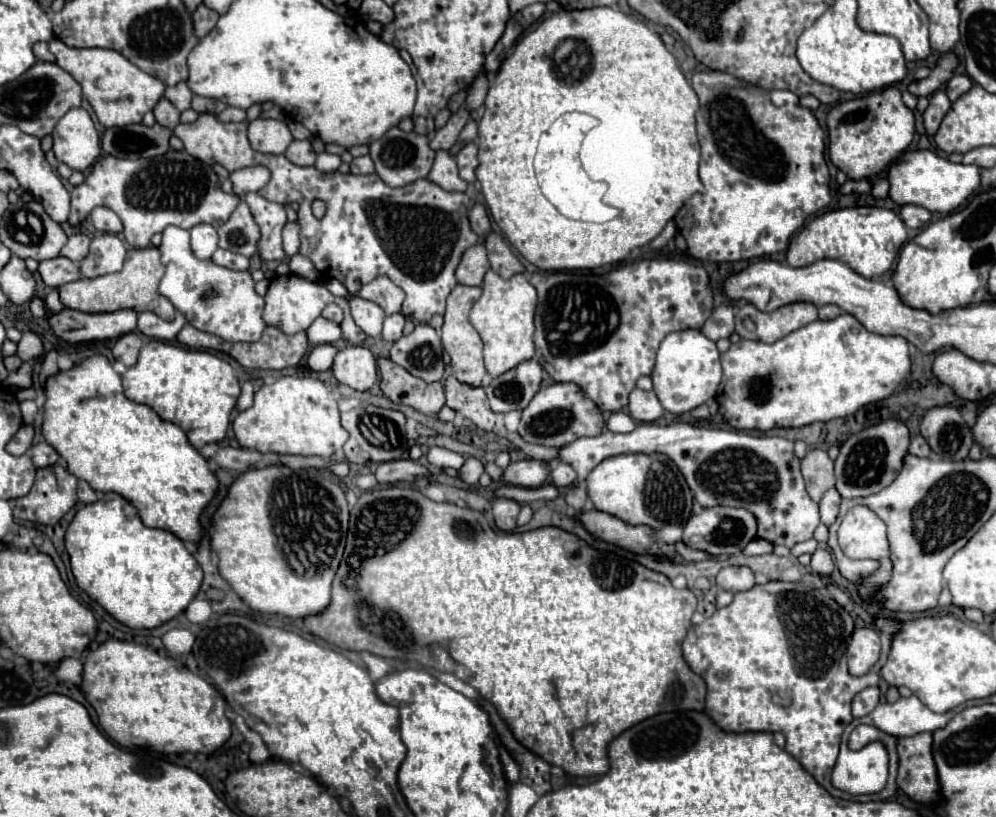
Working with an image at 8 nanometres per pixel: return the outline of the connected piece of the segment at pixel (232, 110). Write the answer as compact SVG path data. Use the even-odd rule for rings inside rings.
M226 107L218 117L222 121L246 121L246 111L238 107Z

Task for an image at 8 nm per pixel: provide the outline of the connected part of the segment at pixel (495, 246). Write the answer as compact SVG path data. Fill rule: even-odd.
M490 233L486 237L486 249L488 249L488 259L490 259L492 269L502 279L510 279L512 275L518 275L518 273L526 271L524 265L520 263L520 259L512 253L508 243L498 233Z

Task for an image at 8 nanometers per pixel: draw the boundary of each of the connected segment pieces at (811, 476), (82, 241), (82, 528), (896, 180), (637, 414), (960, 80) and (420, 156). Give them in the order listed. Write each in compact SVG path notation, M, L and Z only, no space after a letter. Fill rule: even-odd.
M812 449L802 459L802 475L808 495L820 503L822 495L834 487L834 461L822 449Z
M72 235L72 237L68 237L60 255L70 261L82 261L88 253L88 245L90 245L90 239L86 235Z
M104 493L98 501L84 505L66 529L66 551L76 585L100 603L114 619L132 629L154 629L180 615L190 599L196 597L202 583L202 569L184 543L168 531L148 529L138 517L138 511L118 493Z
M904 151L888 167L888 195L898 205L920 205L932 213L952 213L978 189L978 173L980 169L976 165L952 163L935 151Z
M634 389L630 393L628 411L630 411L632 419L638 423L654 423L664 413L656 393L654 391L642 391L642 389Z
M954 75L948 83L946 83L946 95L950 101L956 101L960 95L964 95L968 89L972 87L972 81L968 75Z
M392 127L382 139L370 143L370 157L376 165L376 173L388 187L402 187L416 179L424 179L434 163L434 155L436 153L430 149L426 135L406 133L398 127Z

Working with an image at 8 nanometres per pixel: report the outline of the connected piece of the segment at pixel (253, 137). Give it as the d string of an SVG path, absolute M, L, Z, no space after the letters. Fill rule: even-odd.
M254 119L248 123L248 139L254 151L280 155L292 143L292 133L284 121L276 119Z

